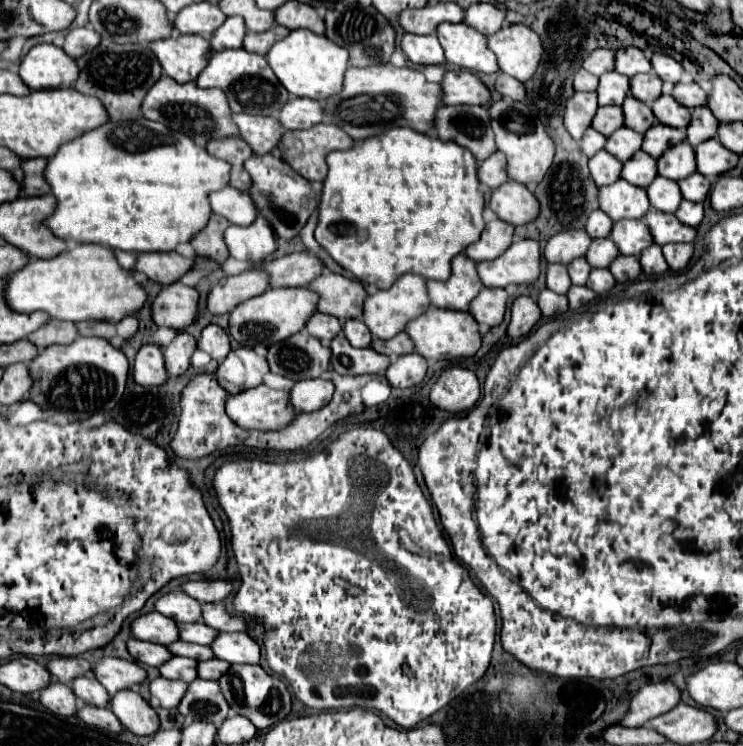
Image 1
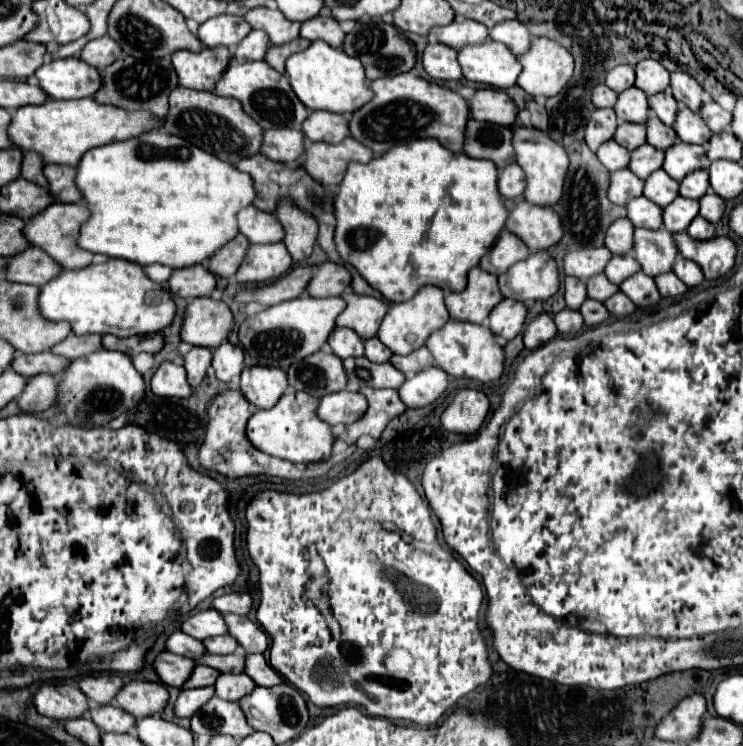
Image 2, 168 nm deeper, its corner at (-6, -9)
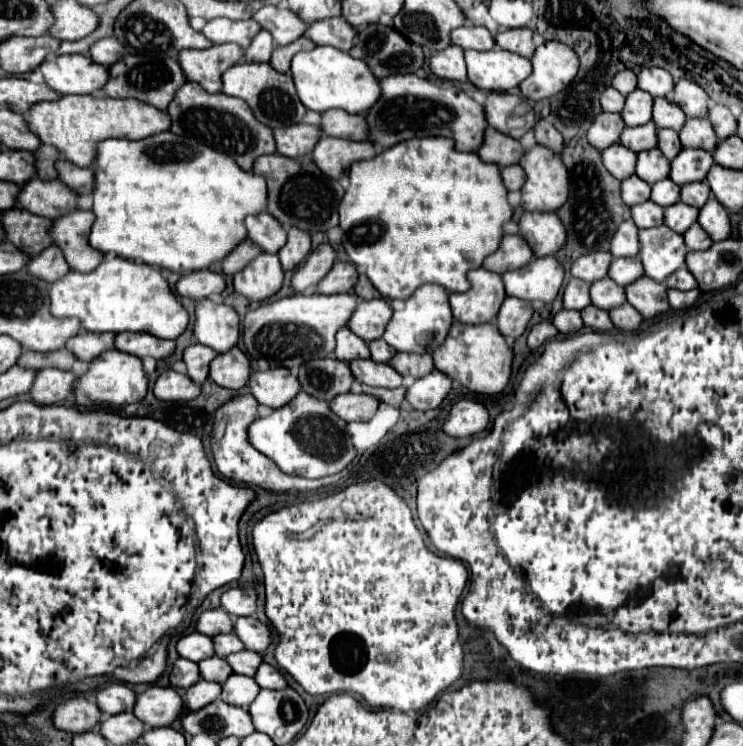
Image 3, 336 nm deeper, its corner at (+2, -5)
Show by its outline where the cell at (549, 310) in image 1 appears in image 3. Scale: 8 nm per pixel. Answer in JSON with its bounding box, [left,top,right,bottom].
[552,310,584,334]

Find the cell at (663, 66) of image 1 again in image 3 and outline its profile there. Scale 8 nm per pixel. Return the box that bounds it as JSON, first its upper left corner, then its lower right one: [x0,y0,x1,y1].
[670,80,708,118]

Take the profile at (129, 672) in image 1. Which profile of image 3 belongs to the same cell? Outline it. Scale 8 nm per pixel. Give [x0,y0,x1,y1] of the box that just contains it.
[134,686,184,728]

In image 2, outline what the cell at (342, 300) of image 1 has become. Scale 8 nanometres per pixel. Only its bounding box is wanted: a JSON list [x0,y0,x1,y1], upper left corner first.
[336,292,386,340]

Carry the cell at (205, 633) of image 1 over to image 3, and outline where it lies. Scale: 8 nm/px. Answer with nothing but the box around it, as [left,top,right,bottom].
[214,632,244,658]

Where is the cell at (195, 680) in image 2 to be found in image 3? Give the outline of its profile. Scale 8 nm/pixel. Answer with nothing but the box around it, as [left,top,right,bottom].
[198,656,234,684]

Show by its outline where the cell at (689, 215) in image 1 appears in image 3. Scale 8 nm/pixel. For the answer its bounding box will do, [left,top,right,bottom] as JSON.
[684,224,712,250]

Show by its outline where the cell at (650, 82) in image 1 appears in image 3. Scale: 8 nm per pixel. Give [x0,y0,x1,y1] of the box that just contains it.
[654,98,686,128]

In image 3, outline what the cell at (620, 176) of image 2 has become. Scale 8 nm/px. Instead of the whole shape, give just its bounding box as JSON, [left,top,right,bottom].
[622,176,650,206]

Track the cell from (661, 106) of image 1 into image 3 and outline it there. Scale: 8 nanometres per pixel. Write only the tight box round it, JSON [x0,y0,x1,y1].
[680,118,718,152]

